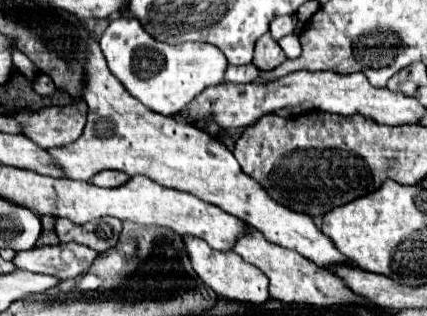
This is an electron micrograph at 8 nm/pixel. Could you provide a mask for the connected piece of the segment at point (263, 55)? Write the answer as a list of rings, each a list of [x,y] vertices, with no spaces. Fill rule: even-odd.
[[[269,33],[263,35],[263,37],[257,41],[253,63],[255,63],[261,71],[273,71],[273,69],[279,67],[285,59],[287,59],[287,57],[285,57],[283,49],[279,47],[277,41],[271,39]]]

